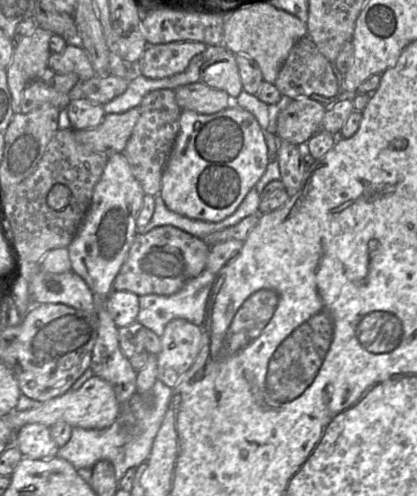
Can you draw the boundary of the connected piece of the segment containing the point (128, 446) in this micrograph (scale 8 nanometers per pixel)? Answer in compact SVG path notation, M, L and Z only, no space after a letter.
M157 379L150 394L152 406L144 409L144 418L140 420L139 425L136 423L130 431L126 431L117 420L105 429L73 427L71 438L64 446L59 448L57 456L69 461L76 469L92 469L98 461L107 460L114 467L116 480L121 480L128 469L146 463L154 439L169 407L171 392L172 389L169 386Z

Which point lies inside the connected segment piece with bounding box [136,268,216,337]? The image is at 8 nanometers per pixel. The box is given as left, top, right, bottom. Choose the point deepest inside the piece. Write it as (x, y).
(155, 311)

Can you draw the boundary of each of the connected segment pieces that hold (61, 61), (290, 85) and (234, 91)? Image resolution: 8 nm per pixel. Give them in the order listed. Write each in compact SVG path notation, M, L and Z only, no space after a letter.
M67 45L60 53L51 53L48 67L59 74L75 73L80 82L96 75L87 52L81 45Z
M308 35L293 46L274 85L285 100L307 98L312 94L327 98L334 98L338 95L338 81L333 73L332 64L319 52Z
M229 51L215 55L200 70L200 82L227 93L234 101L243 90L235 55Z

